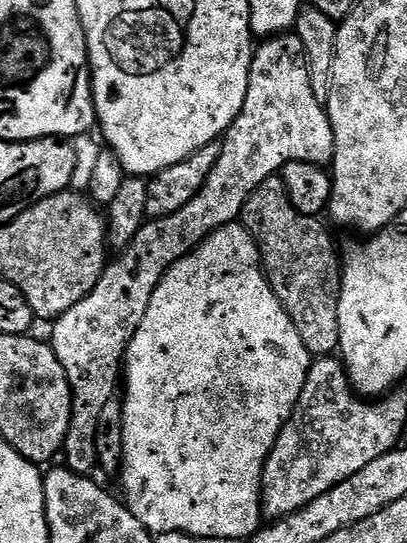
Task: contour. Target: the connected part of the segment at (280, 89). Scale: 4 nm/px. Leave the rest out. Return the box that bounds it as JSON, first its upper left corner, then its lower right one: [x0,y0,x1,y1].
[50,32,336,475]

